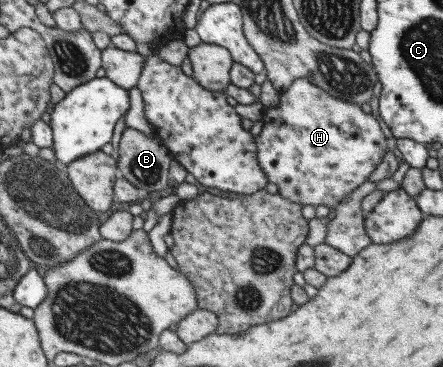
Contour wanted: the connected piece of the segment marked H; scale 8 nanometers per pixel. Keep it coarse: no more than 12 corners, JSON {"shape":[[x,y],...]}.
{"shape":[[293,80],[254,138],[277,193],[335,210],[386,138],[358,104]]}

